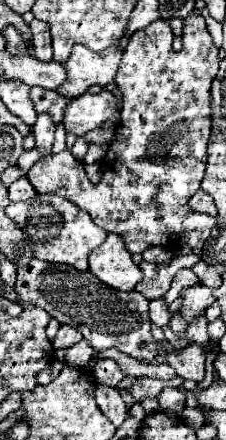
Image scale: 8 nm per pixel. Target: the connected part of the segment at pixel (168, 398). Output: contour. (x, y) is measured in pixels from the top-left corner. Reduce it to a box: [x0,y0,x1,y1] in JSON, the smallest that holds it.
[157,389,185,417]

